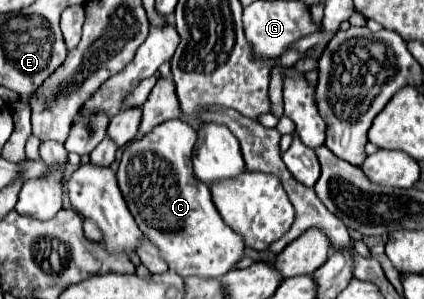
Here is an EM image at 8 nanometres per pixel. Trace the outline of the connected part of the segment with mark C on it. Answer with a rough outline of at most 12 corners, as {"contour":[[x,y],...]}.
{"contour":[[181,119],[125,147],[139,229],[181,277],[221,277],[243,237],[191,169]]}

